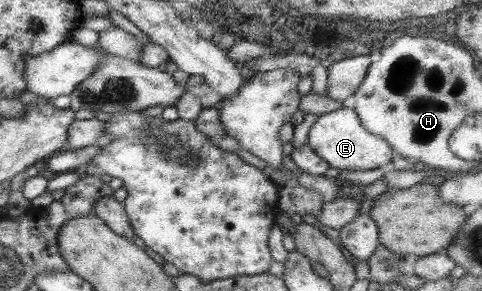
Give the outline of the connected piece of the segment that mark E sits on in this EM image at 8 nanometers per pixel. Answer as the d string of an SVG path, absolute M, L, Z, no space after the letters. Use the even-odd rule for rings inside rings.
M341 107L327 114L320 114L310 120L311 127L308 130L305 142L321 160L328 164L329 168L362 171L389 167L392 152L389 144L382 138L365 130L353 109Z

